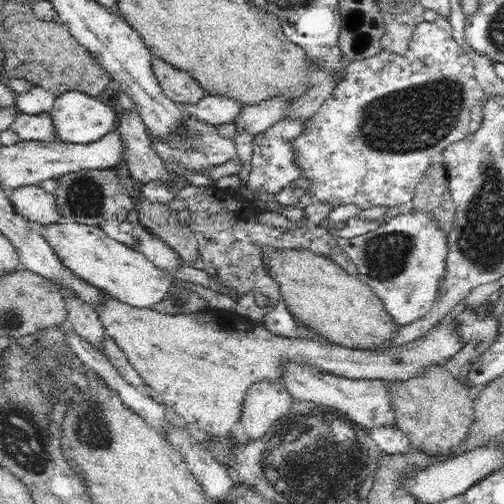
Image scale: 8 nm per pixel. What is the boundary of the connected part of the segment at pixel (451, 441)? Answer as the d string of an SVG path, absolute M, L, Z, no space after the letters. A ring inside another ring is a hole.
M426 364L425 368L418 368L406 380L384 381L384 388L388 393L394 423L408 437L410 445L428 453L446 454L450 448L460 444L468 424L472 422L473 400L468 396L468 386L450 375L442 364Z

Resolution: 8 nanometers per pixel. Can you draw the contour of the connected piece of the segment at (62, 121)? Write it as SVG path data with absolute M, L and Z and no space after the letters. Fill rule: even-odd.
M80 91L63 92L56 96L49 115L52 119L54 137L66 144L91 144L109 134L115 127L114 110L96 96L88 96Z

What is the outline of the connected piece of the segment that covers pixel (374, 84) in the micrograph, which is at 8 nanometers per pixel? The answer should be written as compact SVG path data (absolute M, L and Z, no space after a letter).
M438 14L434 22L427 22L423 19L419 24L416 24L409 38L407 49L398 51L396 49L383 48L374 56L347 62L344 67L343 77L339 84L336 85L334 92L328 96L322 108L309 120L306 132L294 142L294 153L297 156L297 161L300 163L300 168L302 168L305 176L311 179L310 191L313 193L312 198L314 202L331 201L336 206L353 202L364 209L376 205L388 207L398 205L405 209L411 202L417 184L420 184L424 174L431 167L433 156L430 156L430 152L439 155L443 154L450 144L459 142L470 134L468 131L470 111L474 103L480 100L483 92L475 80L474 64L469 60L466 51L460 48L460 44L454 40L452 32L450 16Z

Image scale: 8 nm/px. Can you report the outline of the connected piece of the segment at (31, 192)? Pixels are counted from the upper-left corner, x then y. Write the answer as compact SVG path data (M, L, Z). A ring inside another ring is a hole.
M26 184L8 190L10 202L18 215L29 221L48 224L63 221L57 205L57 196L42 188L41 184Z

